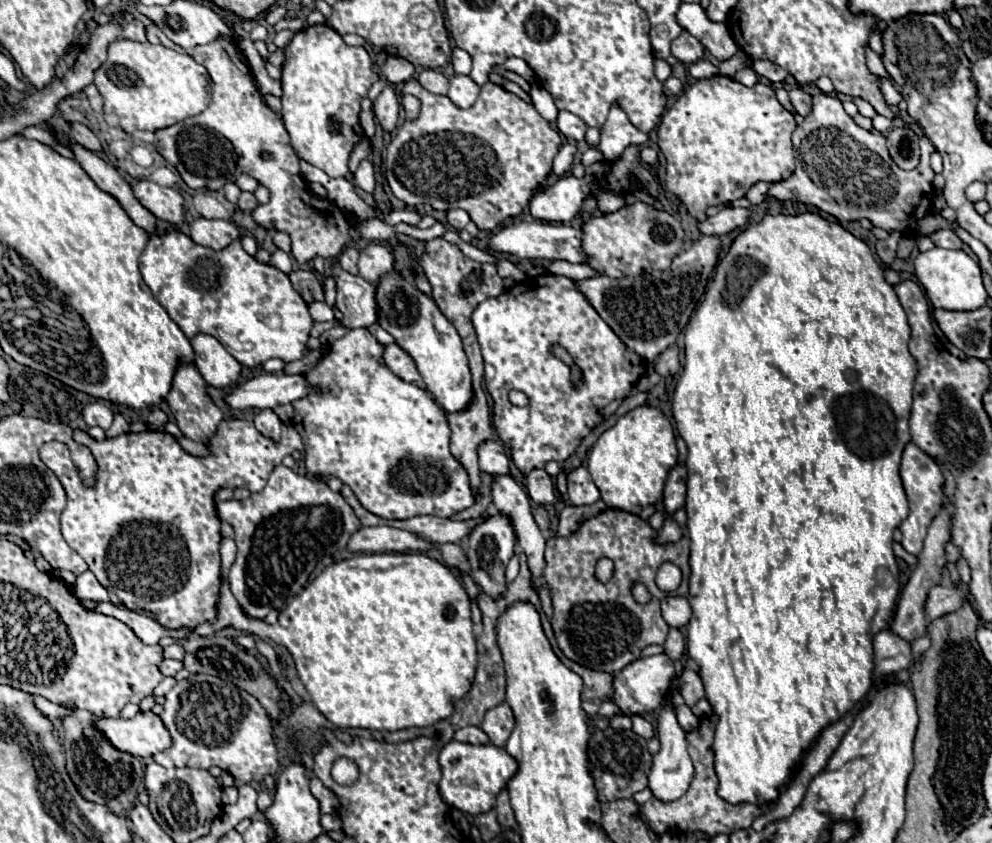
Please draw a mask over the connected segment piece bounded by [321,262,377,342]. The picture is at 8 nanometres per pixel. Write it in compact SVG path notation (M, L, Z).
M339 262L331 264L331 272L337 286L337 308L343 312L343 328L331 328L323 332L323 342L341 338L351 328L365 328L377 322L375 286L361 276L345 272Z

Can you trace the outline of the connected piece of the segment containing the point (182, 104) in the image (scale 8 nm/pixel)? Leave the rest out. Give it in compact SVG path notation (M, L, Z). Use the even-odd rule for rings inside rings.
M119 38L113 44L109 44L107 60L101 64L101 68L97 68L93 84L97 86L97 90L103 96L103 112L117 114L119 126L129 134L135 130L155 132L159 128L167 128L189 116L197 116L207 108L207 104L211 100L209 74L189 54L179 54L161 44L155 46L151 42L135 42L135 40L125 40L125 38Z

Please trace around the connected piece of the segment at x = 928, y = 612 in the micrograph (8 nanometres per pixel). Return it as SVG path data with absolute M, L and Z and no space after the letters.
M933 586L927 594L927 600L925 600L925 616L929 620L935 620L935 618L941 618L949 612L955 612L961 608L961 602L963 600L969 600L973 602L971 594L967 588L951 588L951 586Z

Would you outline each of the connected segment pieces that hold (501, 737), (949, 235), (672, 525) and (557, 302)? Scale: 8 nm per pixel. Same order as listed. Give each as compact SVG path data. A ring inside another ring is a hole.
M505 702L495 706L495 708L491 708L491 710L487 710L487 714L483 718L483 724L481 724L483 732L499 748L505 746L513 726L515 726L515 718L513 718L513 712L511 712L509 704L505 704Z
M939 230L939 232L935 232L933 236L931 236L931 240L933 240L933 244L935 246L939 246L939 248L961 248L961 238L953 232L953 230Z
M667 516L661 530L657 532L657 542L659 544L671 544L671 542L677 542L681 536L683 536L683 530L677 526L677 522L671 516Z
M543 274L517 282L501 296L489 298L479 304L473 312L473 326L477 330L485 362L487 392L493 398L493 426L503 444L511 448L511 460L523 474L529 474L533 468L543 468L549 460L565 462L577 450L583 436L587 436L599 424L599 410L603 410L609 402L617 398L625 398L633 388L633 382L637 382L645 372L645 362L615 336L605 320L601 320L601 316L593 312L589 300L585 300L585 296L577 292L577 284L565 276ZM555 344L563 346L573 356L575 364L583 372L583 386L575 388L571 384L569 366L551 354L551 348ZM511 390L525 392L529 404L525 408L513 406L507 398Z

